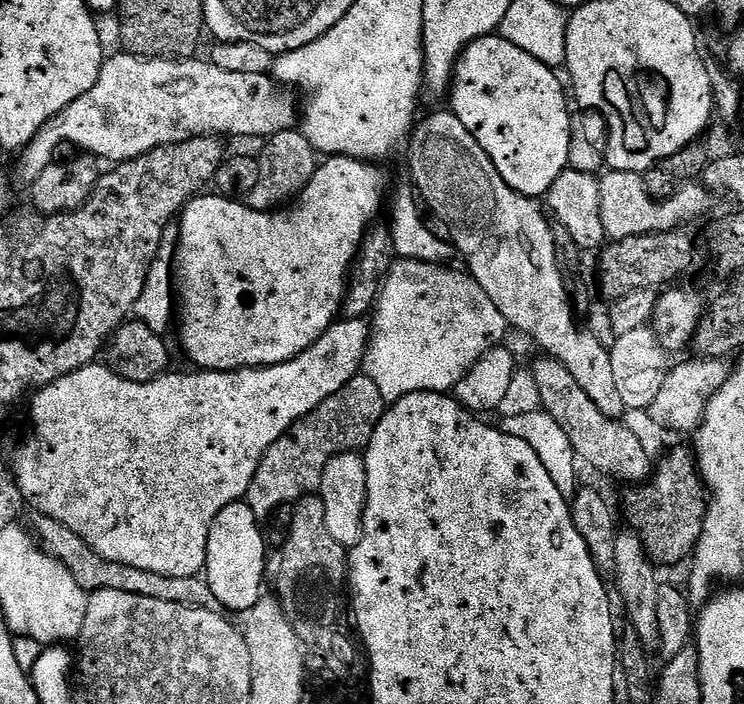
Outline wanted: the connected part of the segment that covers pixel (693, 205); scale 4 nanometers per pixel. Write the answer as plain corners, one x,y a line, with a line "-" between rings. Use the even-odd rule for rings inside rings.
611,170
604,173
606,173
605,176
599,177
600,218
605,237
609,241
634,238
647,232
668,232
669,229
684,222
680,220
692,220
704,212
705,189
699,183
688,182
677,187
673,191
676,193
669,200
664,200
659,204
656,201
659,199
653,198
646,191
646,180
641,173
614,172

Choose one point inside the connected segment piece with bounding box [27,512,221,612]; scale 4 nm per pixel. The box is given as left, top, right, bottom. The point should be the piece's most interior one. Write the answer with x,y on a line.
91,571

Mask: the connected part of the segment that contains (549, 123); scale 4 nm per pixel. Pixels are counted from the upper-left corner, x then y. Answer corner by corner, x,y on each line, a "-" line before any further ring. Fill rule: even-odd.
499,34
480,36
470,42
461,52
450,81
452,104
450,110
466,126
466,130
482,146
498,174
518,194
540,198
548,193
550,186
569,167
570,122
573,113
568,112
568,100
560,85
557,73
547,68
538,58
518,50
514,42

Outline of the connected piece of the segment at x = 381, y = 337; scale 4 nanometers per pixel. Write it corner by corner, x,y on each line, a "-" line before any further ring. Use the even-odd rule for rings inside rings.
397,259
384,277
380,297
376,299
374,315
370,320
368,348
364,351
363,375
378,386
386,402
395,402
415,392
451,393
456,383
488,351
488,335
492,332
495,316
496,308
484,298
484,291
467,271
455,272
452,266

